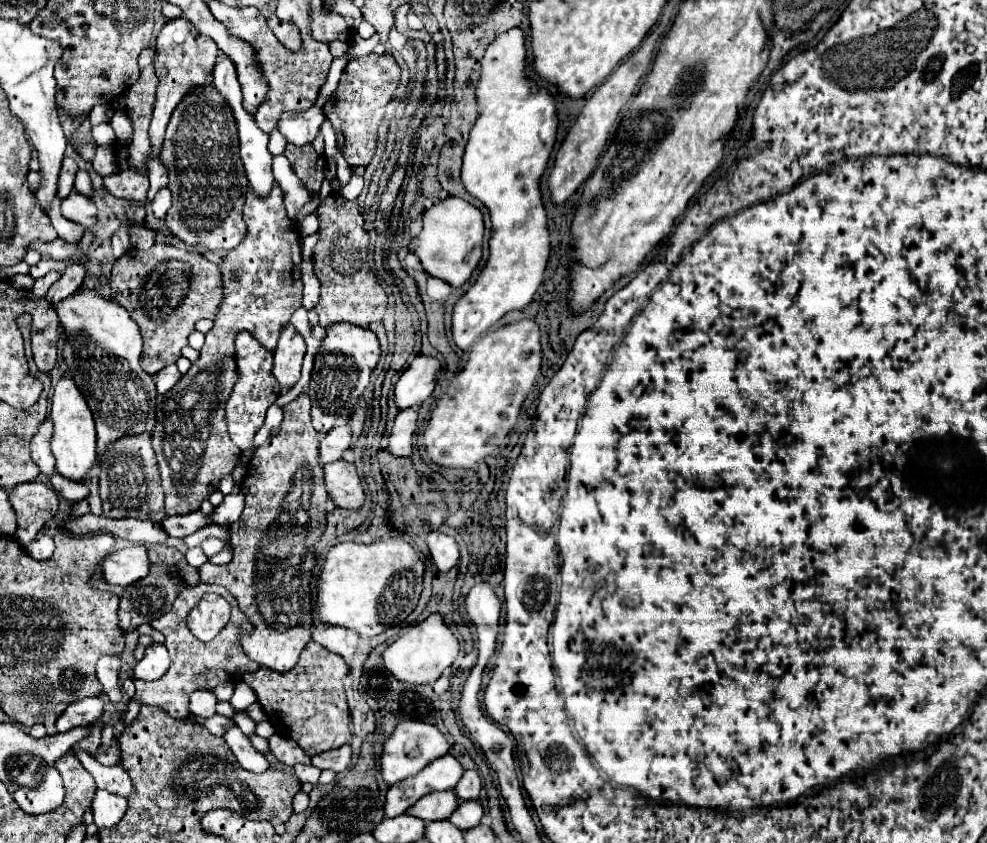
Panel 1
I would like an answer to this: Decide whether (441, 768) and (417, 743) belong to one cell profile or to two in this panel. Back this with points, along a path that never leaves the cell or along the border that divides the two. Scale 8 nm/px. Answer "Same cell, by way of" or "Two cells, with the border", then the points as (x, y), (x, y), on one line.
Two cells, with the border (391, 786), (404, 781), (404, 779), (408, 779), (408, 777), (417, 775), (430, 763), (436, 761), (436, 759), (449, 754)

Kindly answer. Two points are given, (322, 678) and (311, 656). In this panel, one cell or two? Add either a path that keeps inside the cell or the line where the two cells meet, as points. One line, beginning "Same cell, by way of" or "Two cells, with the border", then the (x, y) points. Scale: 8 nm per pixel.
Same cell, by way of (327, 667)

